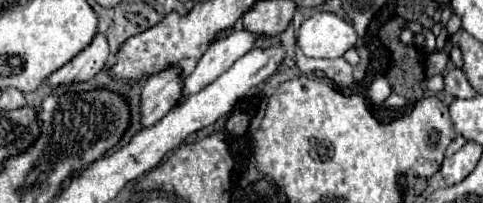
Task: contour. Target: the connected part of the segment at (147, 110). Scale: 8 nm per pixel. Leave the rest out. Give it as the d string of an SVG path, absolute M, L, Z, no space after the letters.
M168 67L150 75L142 87L142 125L150 127L164 117L178 103L182 91L184 79L178 67Z

